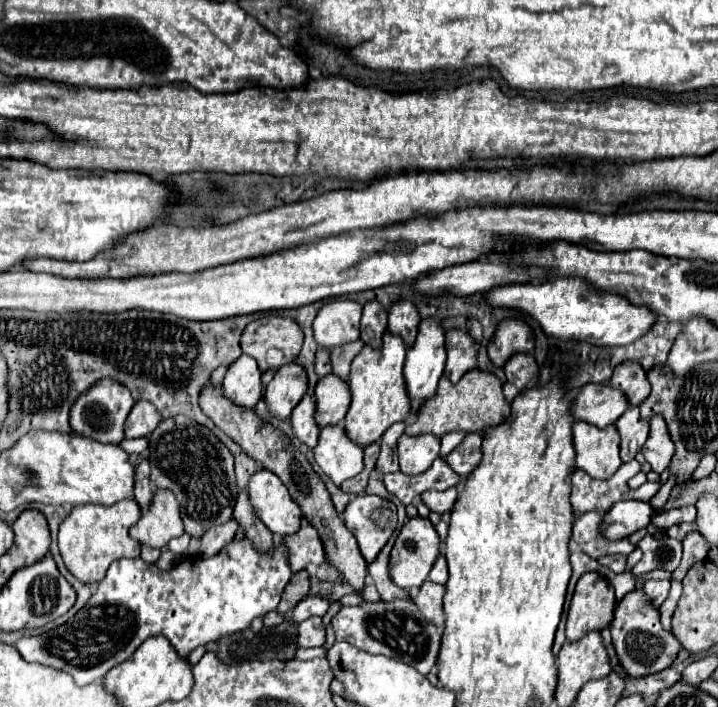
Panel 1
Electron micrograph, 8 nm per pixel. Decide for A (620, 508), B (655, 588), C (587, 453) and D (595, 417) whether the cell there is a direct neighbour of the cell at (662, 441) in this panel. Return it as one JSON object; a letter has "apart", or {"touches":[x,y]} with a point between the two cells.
{"A":"apart","B":"apart","C":"apart","D":"apart"}

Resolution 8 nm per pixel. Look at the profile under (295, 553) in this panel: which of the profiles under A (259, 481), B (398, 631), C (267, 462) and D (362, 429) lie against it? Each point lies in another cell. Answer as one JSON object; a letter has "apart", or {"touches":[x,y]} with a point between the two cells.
{"A":{"touches":[295,531]},"B":"apart","C":{"touches":[318,535]},"D":"apart"}

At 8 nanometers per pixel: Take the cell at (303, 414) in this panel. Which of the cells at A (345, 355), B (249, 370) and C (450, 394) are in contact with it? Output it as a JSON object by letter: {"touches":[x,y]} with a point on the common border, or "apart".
{"A":"apart","B":"apart","C":"apart"}

